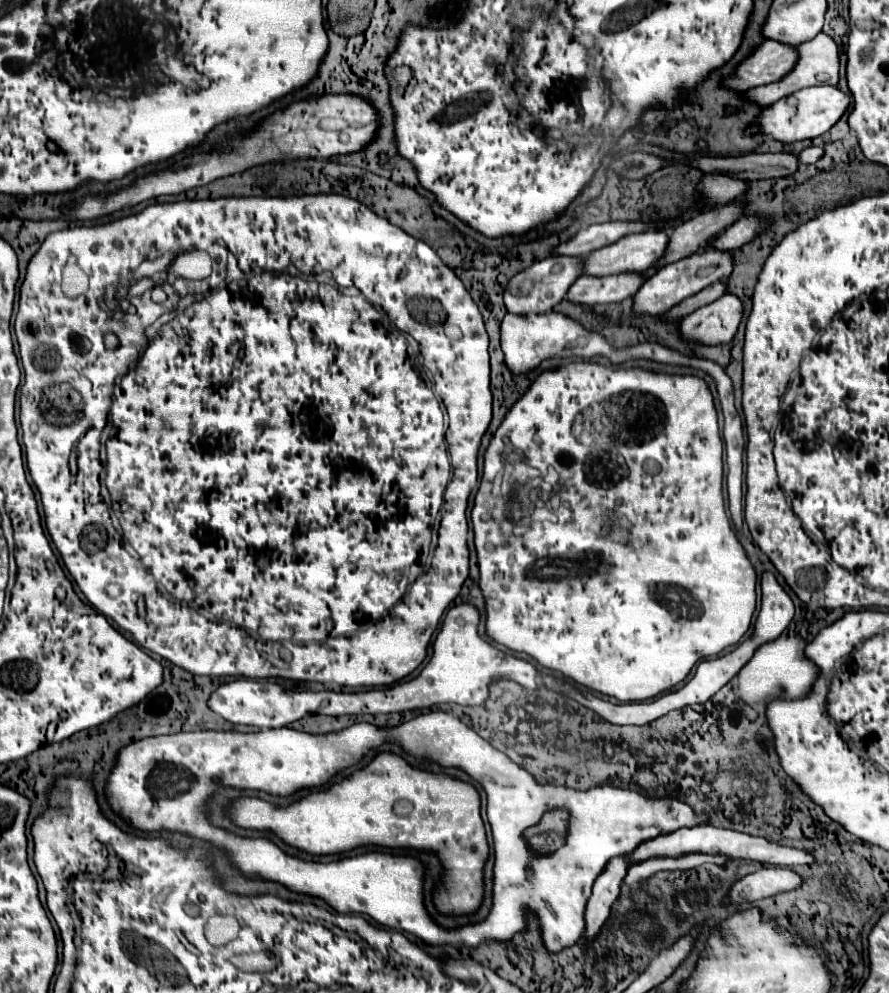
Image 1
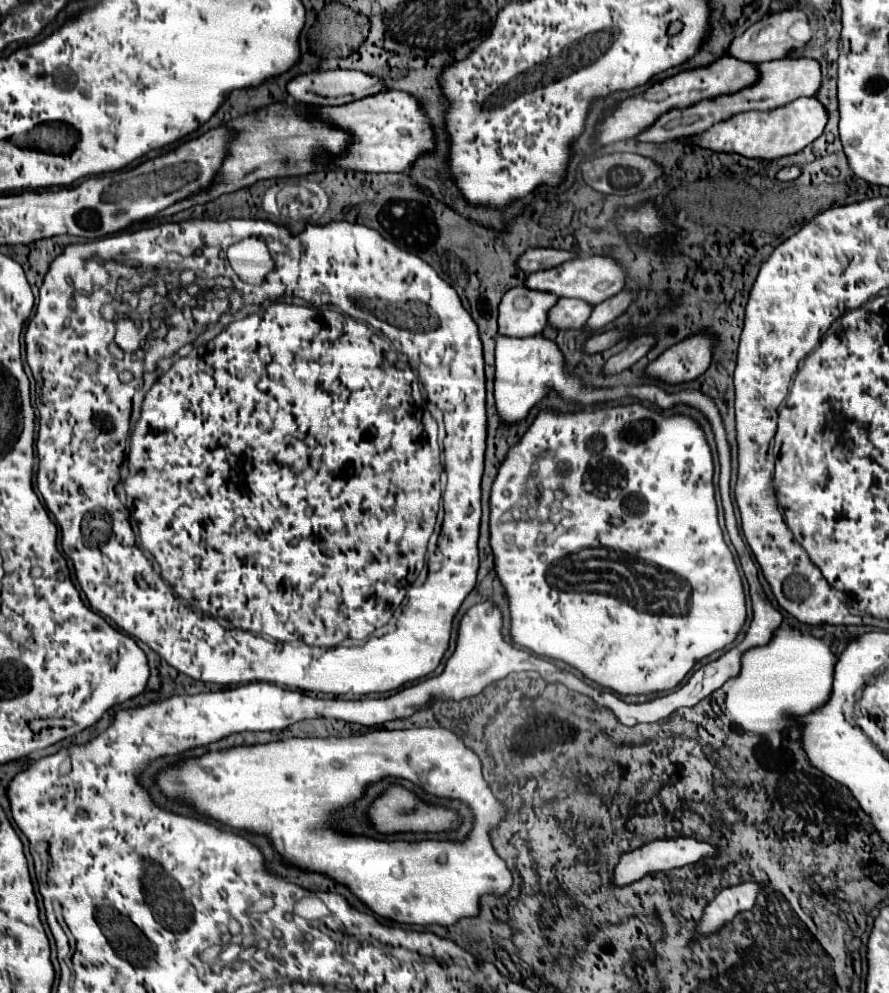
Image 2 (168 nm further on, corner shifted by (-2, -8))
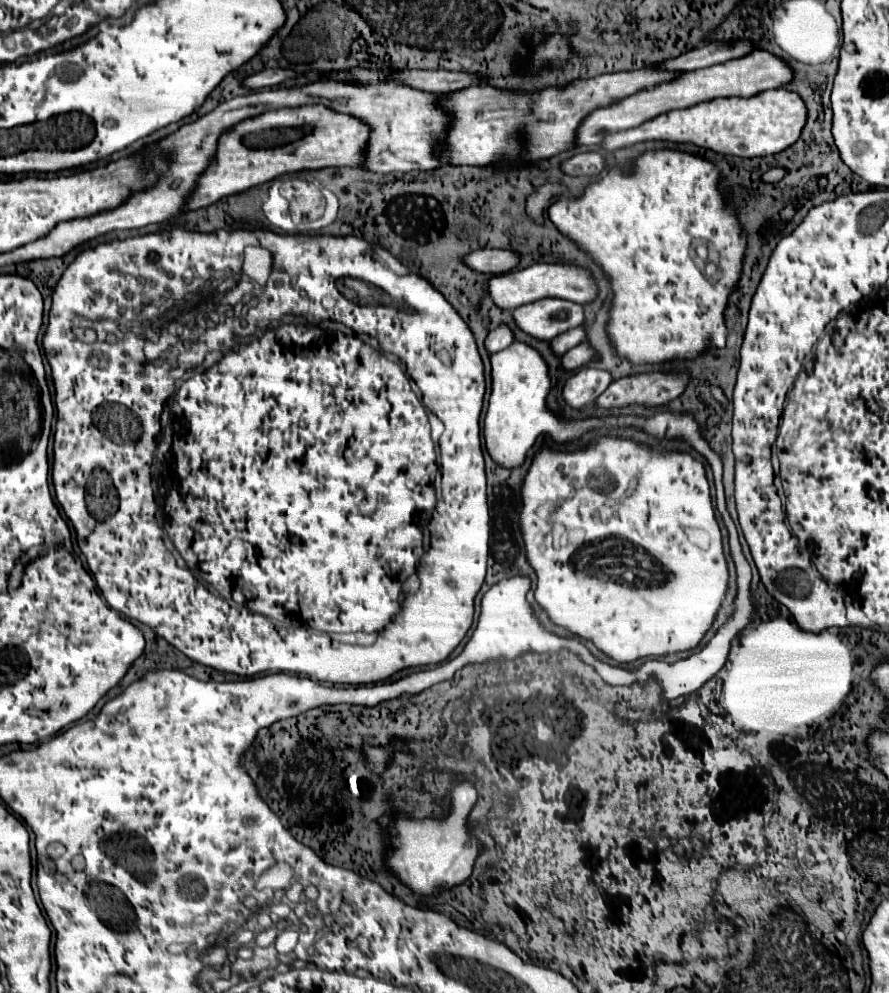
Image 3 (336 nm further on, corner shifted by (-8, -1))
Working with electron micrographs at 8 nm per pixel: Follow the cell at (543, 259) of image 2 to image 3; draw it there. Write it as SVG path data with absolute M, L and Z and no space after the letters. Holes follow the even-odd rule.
M476 250L466 258L468 266L474 266L474 270L486 272L486 274L502 274L508 270L514 270L520 262L520 254L516 250Z

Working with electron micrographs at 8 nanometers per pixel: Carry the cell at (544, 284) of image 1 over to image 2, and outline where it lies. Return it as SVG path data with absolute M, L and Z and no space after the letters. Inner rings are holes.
M514 287L506 291L500 303L498 335L504 337L530 337L546 327L546 313L558 301L550 293Z

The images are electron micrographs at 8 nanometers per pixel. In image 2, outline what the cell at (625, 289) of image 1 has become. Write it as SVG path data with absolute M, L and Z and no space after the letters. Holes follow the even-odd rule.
M558 299L556 305L548 311L548 325L560 331L582 329L590 313L592 313L592 307L586 301Z

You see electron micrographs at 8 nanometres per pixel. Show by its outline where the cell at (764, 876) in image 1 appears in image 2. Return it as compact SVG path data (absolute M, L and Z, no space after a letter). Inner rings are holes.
M740 883L734 887L722 889L712 903L708 903L700 925L696 927L698 935L708 935L720 929L724 923L732 921L736 913L748 911L754 907L756 895L760 891L758 883Z

